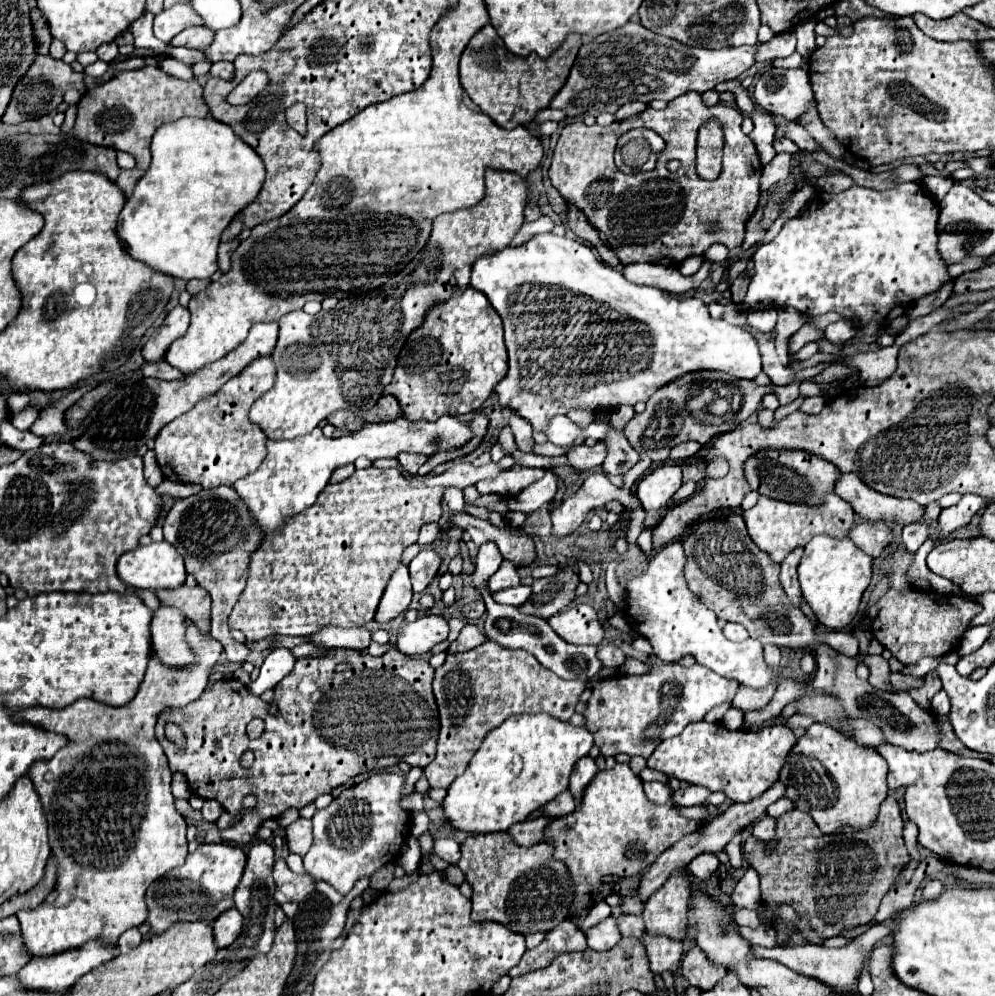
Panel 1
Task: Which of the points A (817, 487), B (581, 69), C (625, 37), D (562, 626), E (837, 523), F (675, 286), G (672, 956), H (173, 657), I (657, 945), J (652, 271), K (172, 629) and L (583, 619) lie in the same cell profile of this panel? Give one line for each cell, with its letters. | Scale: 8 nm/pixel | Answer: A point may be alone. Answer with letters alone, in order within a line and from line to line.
A
B C
D L
E
F J
G I
H K

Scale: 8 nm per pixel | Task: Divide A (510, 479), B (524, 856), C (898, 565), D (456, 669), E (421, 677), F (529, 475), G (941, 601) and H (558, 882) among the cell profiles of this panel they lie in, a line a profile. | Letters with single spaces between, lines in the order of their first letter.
A F
B H
C G
D
E

